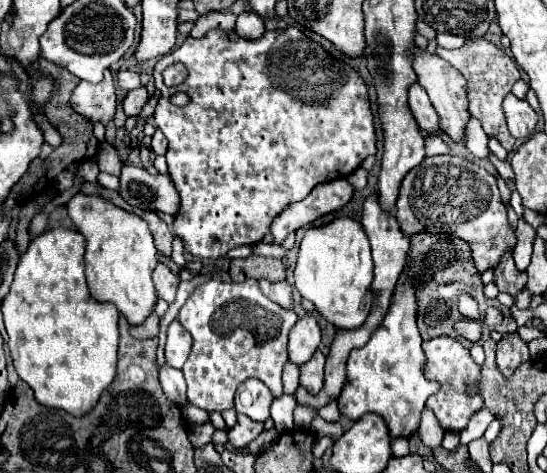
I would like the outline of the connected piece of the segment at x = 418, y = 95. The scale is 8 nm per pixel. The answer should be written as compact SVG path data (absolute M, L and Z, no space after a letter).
M414 83L410 87L408 103L410 103L410 109L412 109L420 129L426 131L428 135L440 135L440 129L436 129L436 109L432 109L428 95L424 93L424 89L418 83Z

